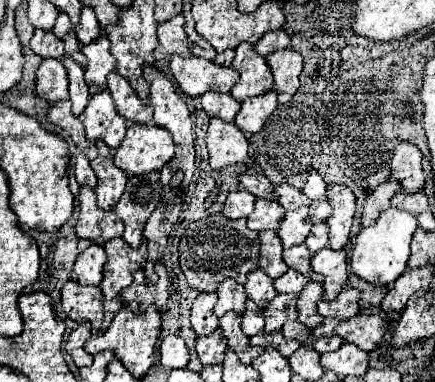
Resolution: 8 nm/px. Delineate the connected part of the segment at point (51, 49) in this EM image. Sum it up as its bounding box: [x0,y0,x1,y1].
[30,31,64,59]

